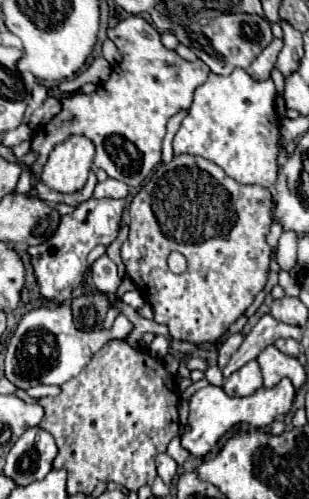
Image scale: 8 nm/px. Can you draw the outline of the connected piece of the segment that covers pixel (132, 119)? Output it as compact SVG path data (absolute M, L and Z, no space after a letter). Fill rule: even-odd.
M140 16L120 20L108 30L108 38L122 52L122 62L96 92L74 94L72 98L62 100L62 112L44 126L44 134L34 134L32 150L38 152L38 160L32 166L32 172L42 170L50 150L58 142L82 134L96 146L94 164L98 168L128 186L140 186L154 166L162 162L162 138L166 134L168 118L182 108L190 108L196 86L210 74L210 68L202 60L188 62L174 50L166 50L156 28Z

